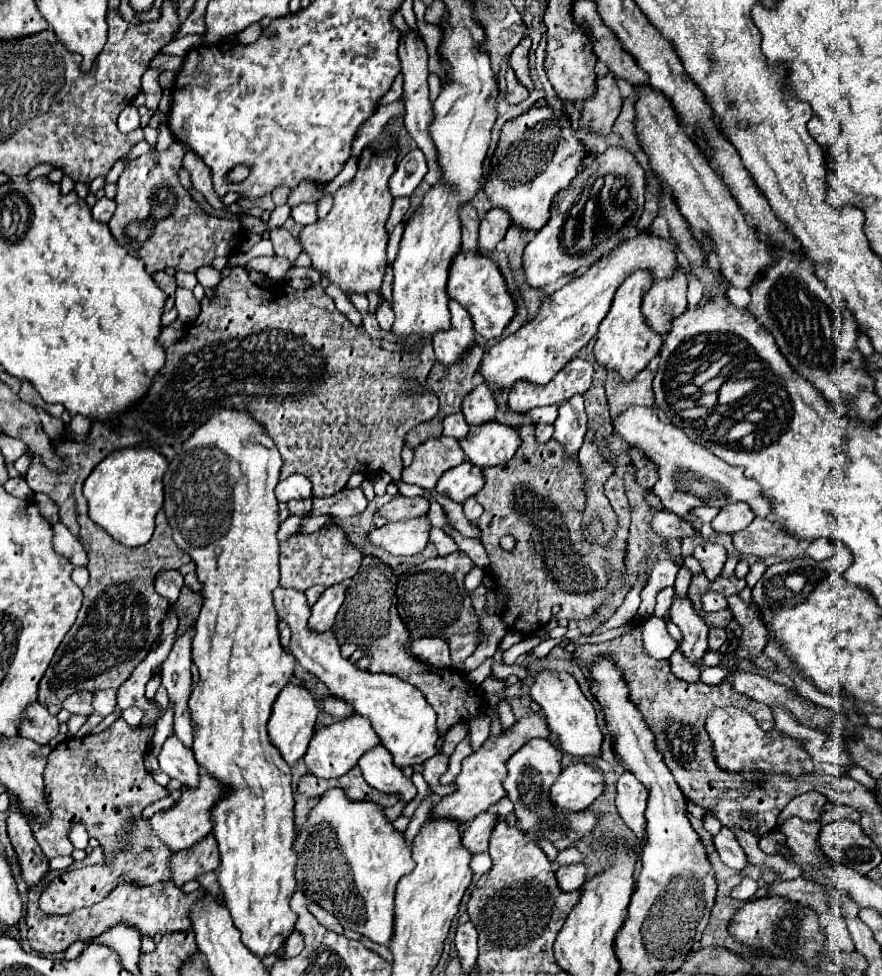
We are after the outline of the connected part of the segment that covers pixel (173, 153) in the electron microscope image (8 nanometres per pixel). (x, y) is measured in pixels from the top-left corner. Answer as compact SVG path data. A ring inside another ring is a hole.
M175 141L165 151L153 151L127 161L117 181L117 209L107 225L129 255L145 261L145 269L151 275L167 267L195 273L199 267L211 265L215 257L229 257L231 247L239 243L239 221L209 217L179 183L177 173L183 155L183 145Z

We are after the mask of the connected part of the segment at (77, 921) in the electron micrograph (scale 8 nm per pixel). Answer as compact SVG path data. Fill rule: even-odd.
M49 871L45 875L45 879L41 879L37 885L29 887L29 903L27 903L27 917L25 917L27 927L29 927L29 933L27 933L29 945L33 951L43 953L43 955L63 953L75 941L91 943L95 937L99 937L101 933L105 933L107 929L111 929L117 923L131 925L147 935L189 931L191 923L189 923L187 911L199 897L205 895L203 889L199 889L195 893L183 893L175 883L155 883L149 887L137 887L131 883L123 883L123 885L117 885L103 901L99 901L91 907L85 907L85 909L77 909L69 915L49 915L49 923L47 923L47 915L39 909L39 895L43 891L43 885L47 885L47 877L49 879L55 877L55 871ZM157 895L161 895L161 899L157 899Z

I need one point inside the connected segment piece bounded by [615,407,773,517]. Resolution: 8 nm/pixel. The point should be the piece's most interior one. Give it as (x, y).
(689, 475)

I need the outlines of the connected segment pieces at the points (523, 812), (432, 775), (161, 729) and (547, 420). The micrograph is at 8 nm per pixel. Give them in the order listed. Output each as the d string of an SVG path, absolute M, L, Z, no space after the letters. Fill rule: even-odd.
M531 739L525 747L521 747L509 761L507 761L507 779L503 783L507 797L513 799L515 805L515 819L517 829L523 833L533 833L537 839L547 839L553 843L555 849L563 851L569 847L575 847L577 841L587 837L595 823L597 815L593 811L561 811L551 803L551 785L561 773L561 751L555 749L547 739Z
M437 753L437 755L433 755L429 761L425 761L425 765L423 765L425 769L423 769L423 777L425 777L425 781L427 781L427 785L437 793L437 795L441 795L441 797L445 797L445 795L449 795L456 790L456 784L450 785L440 785L439 777L447 771L447 767L449 767L449 757L447 755L443 755L443 753Z
M171 701L169 707L165 711L165 714L156 723L156 731L152 739L151 753L157 756L163 743L169 738L174 732L174 707Z
M555 405L538 407L525 415L529 416L534 423L553 424L558 416L558 407Z

